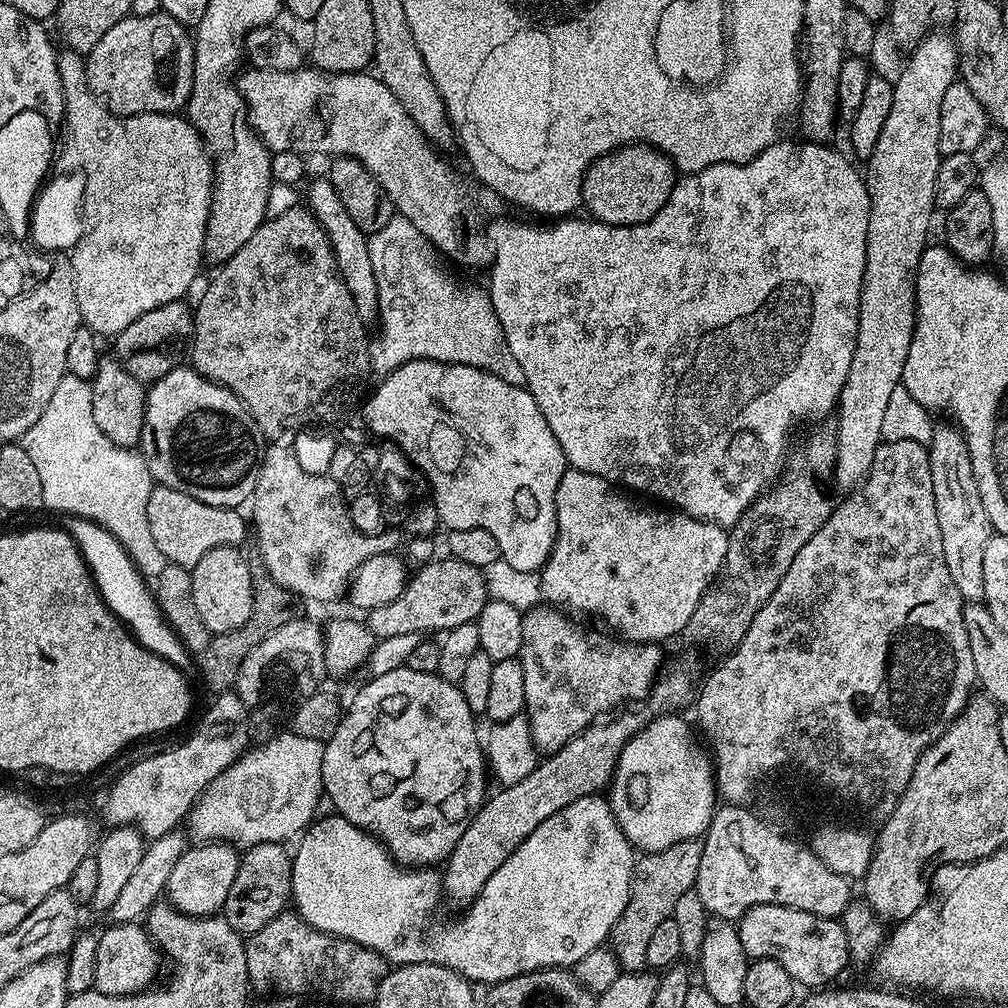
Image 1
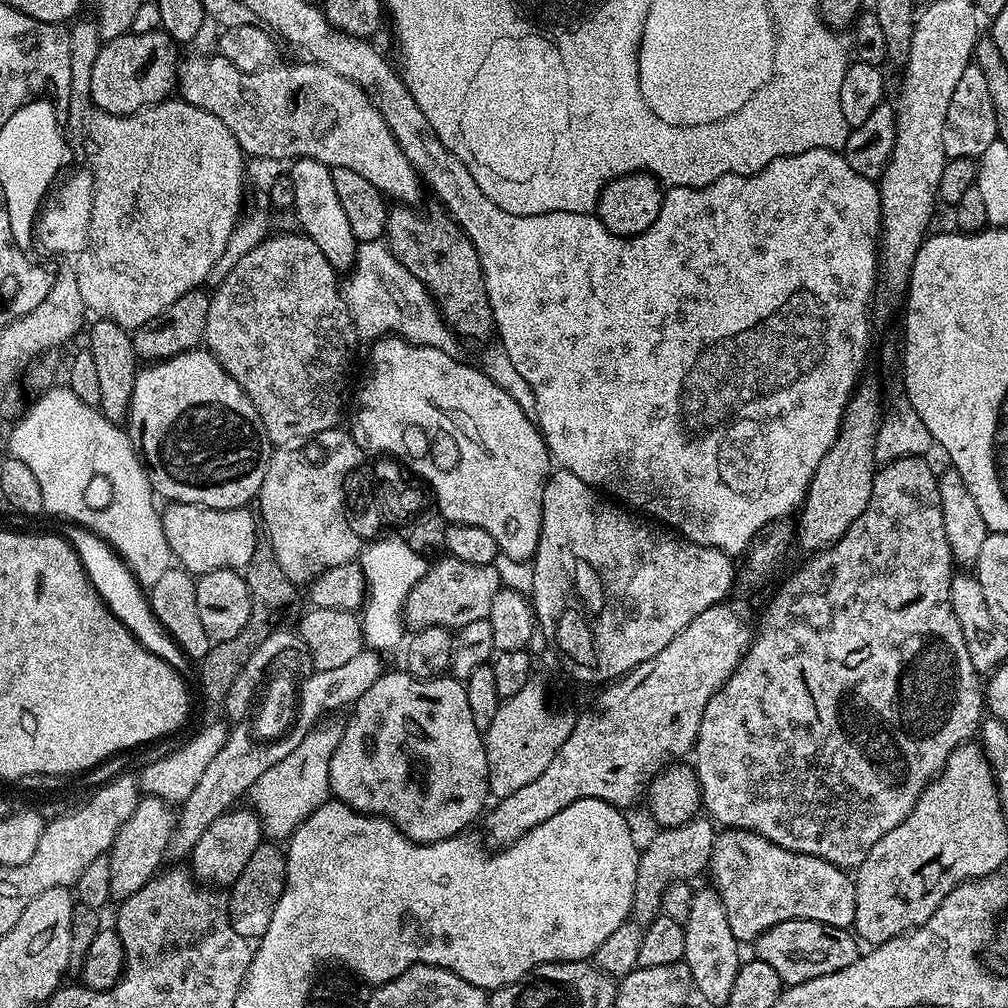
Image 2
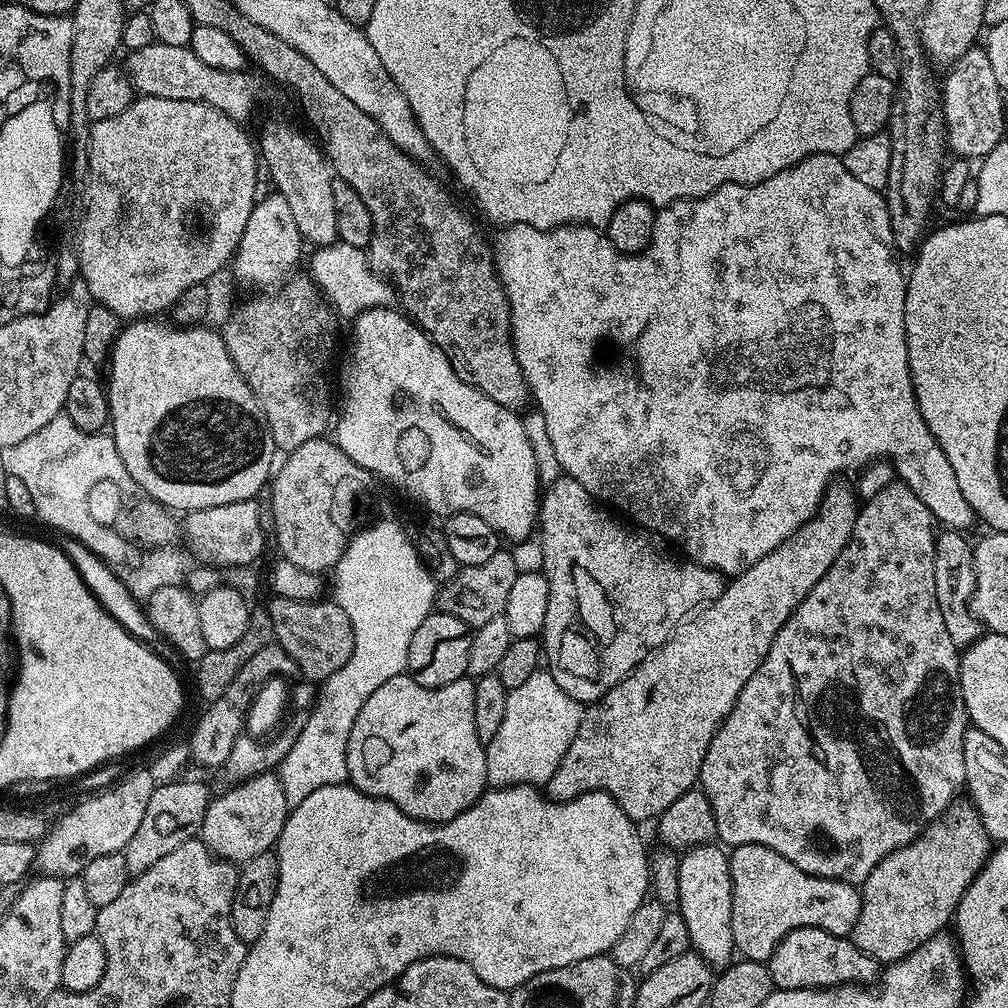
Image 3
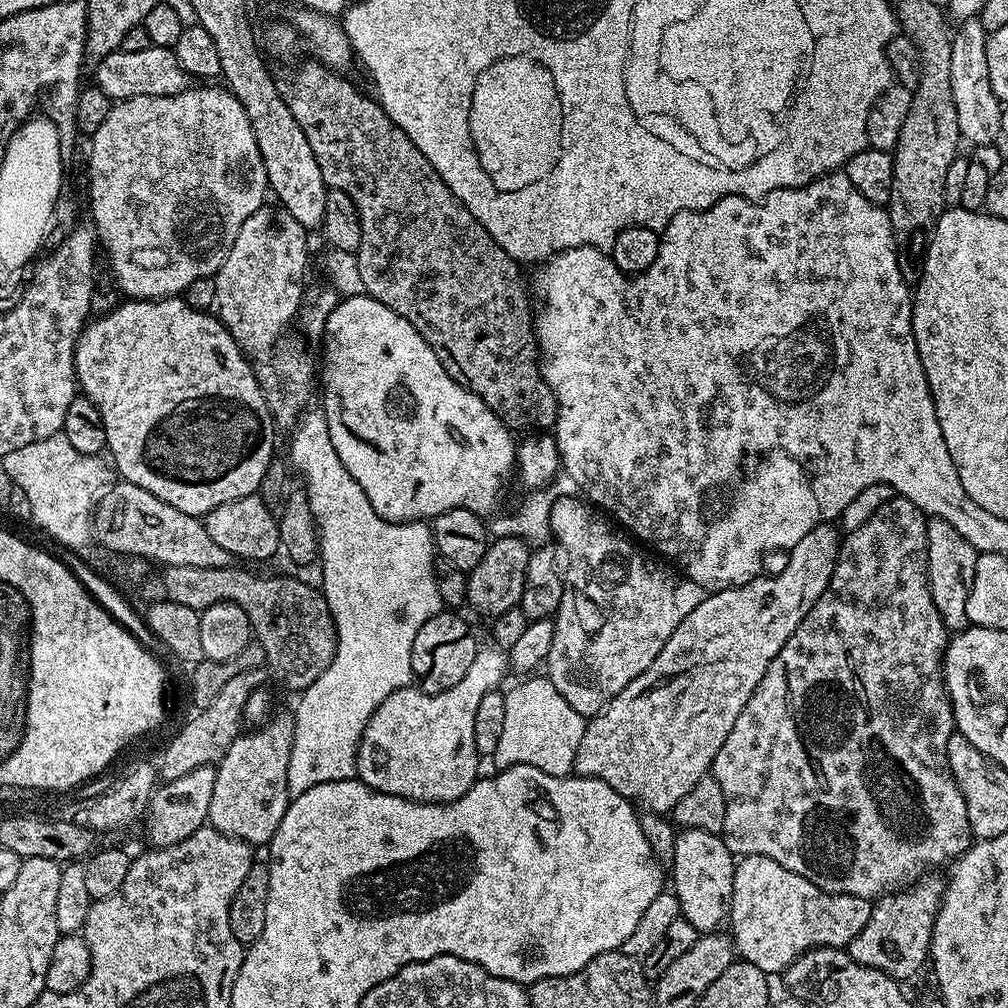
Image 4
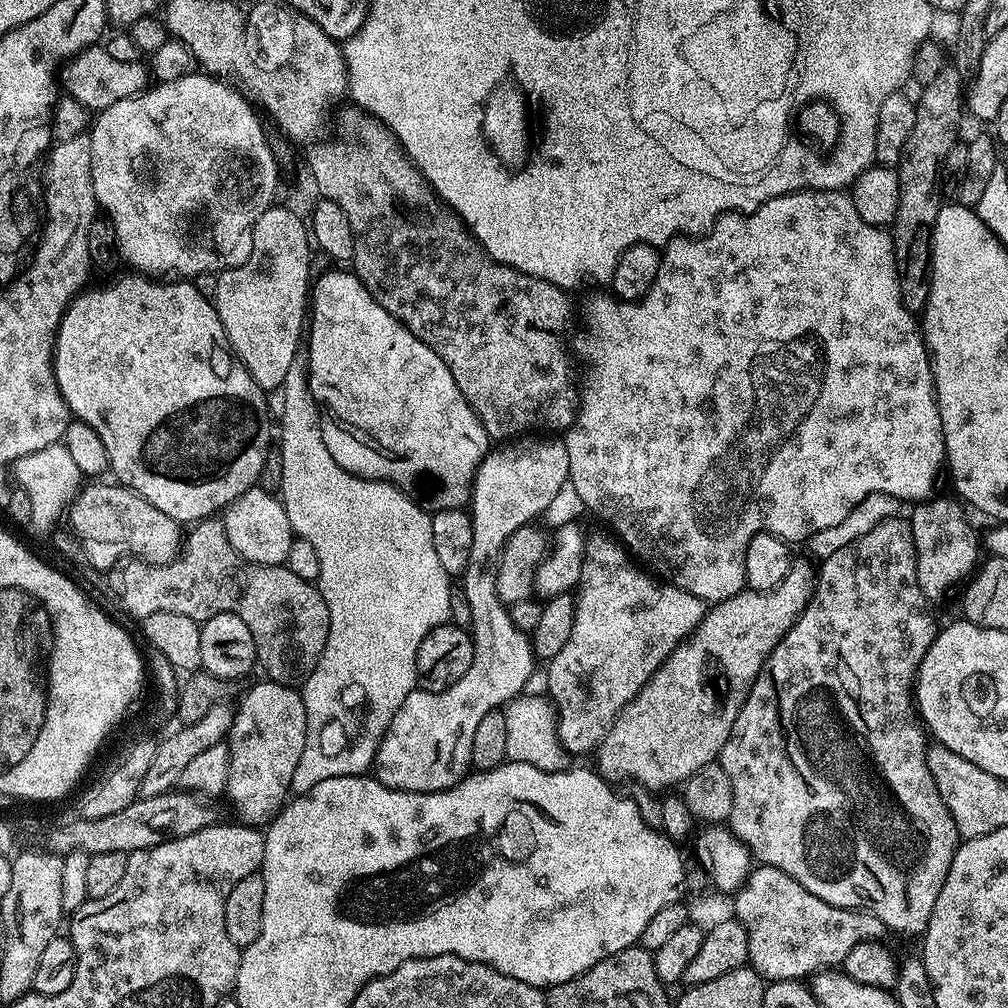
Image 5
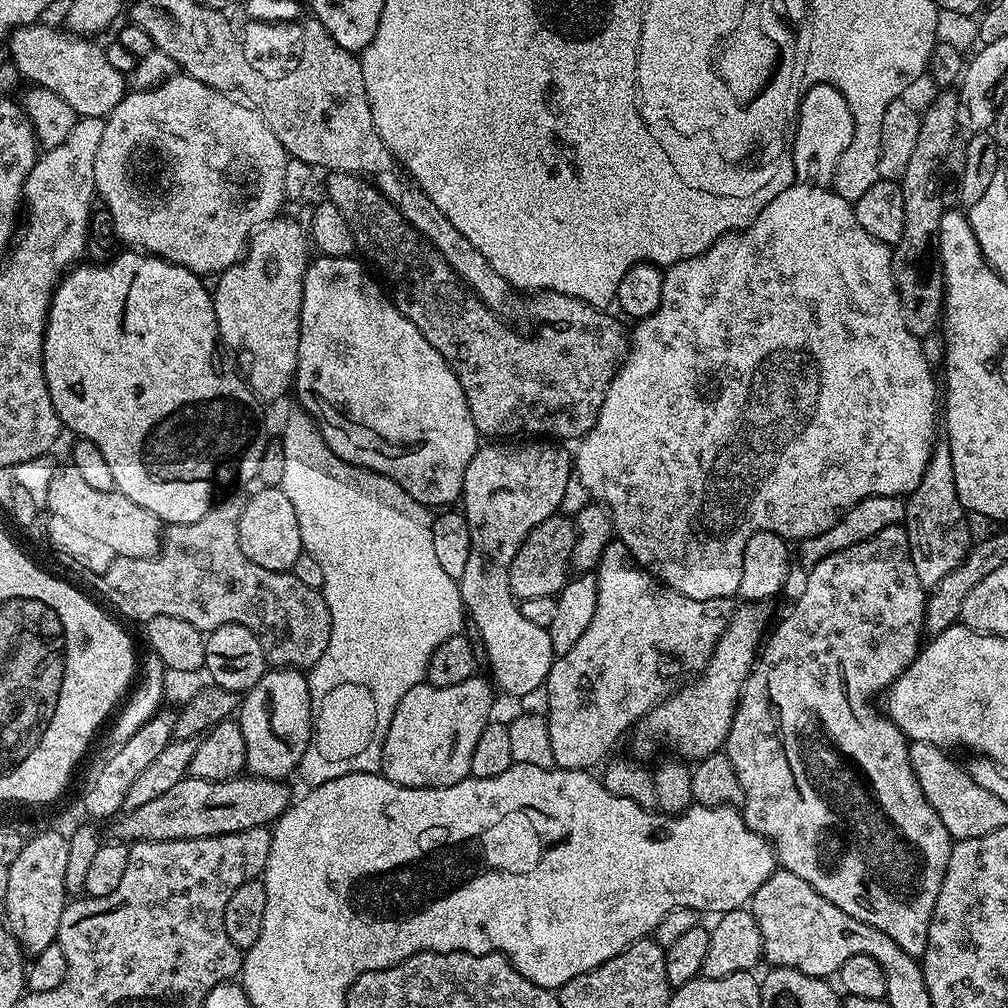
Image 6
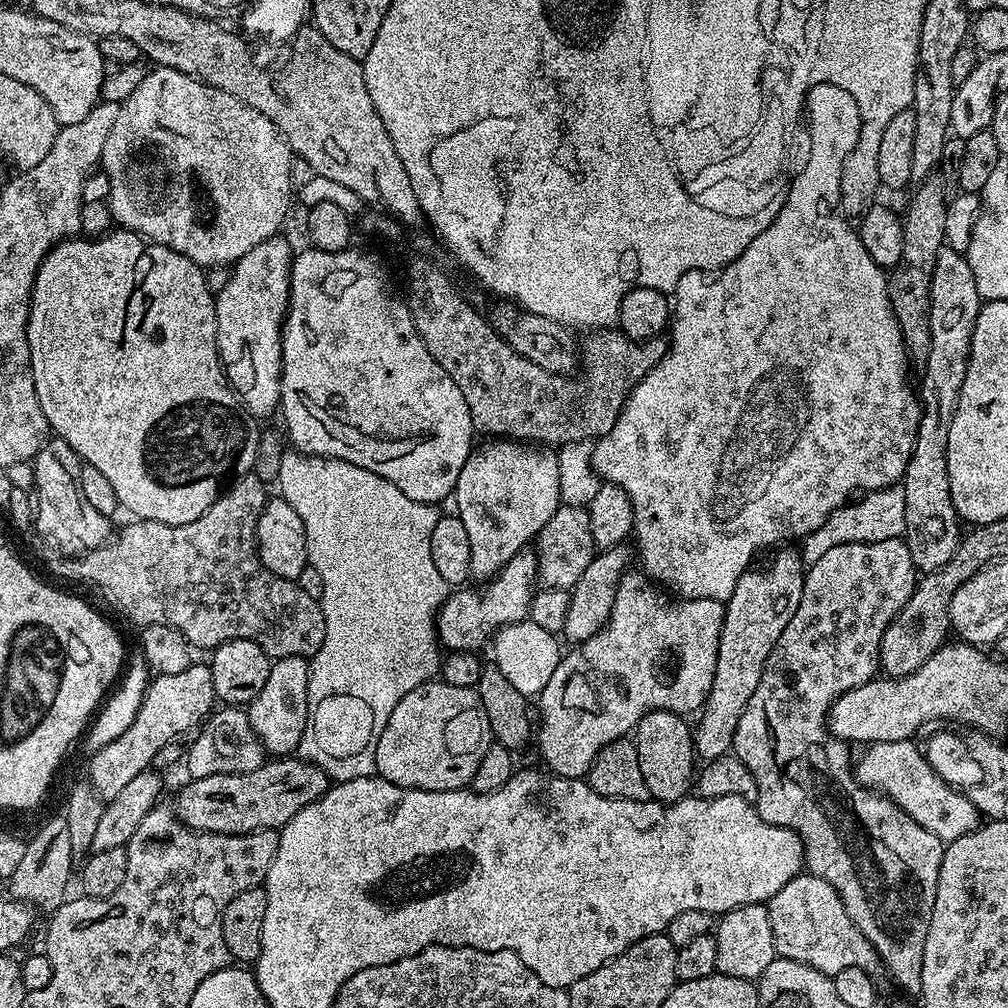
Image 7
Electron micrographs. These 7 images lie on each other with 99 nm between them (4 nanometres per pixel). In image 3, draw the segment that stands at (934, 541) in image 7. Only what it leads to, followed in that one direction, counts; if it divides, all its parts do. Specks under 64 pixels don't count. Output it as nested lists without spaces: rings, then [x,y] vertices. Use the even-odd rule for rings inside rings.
[[[944,530],[937,535],[934,550],[934,594],[938,598],[938,610],[942,610],[942,622],[946,622],[946,631],[950,634],[954,646],[958,650],[969,648],[982,635],[980,619],[972,613],[972,595],[976,585],[976,571],[974,570],[974,544],[967,540],[965,533],[960,530]]]

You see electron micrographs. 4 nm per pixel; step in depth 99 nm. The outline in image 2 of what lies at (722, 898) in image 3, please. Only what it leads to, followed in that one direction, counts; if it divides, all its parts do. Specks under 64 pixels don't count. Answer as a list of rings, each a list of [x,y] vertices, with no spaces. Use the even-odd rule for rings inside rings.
[[[711,886],[697,887],[692,894],[690,914],[682,921],[686,934],[686,954],[684,964],[690,966],[692,987],[708,1004],[727,1005],[734,978],[742,963],[740,956],[741,941],[734,938],[730,931],[730,922],[726,922],[726,906],[722,898]]]

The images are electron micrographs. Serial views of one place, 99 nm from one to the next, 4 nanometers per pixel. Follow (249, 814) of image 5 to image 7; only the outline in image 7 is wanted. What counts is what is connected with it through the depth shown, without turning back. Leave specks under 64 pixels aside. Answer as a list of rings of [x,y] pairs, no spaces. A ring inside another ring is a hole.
[[[303,656],[282,658],[273,663],[270,678],[258,698],[247,705],[250,726],[258,734],[265,753],[272,758],[288,758],[299,749],[308,721],[308,673],[310,664]]]

